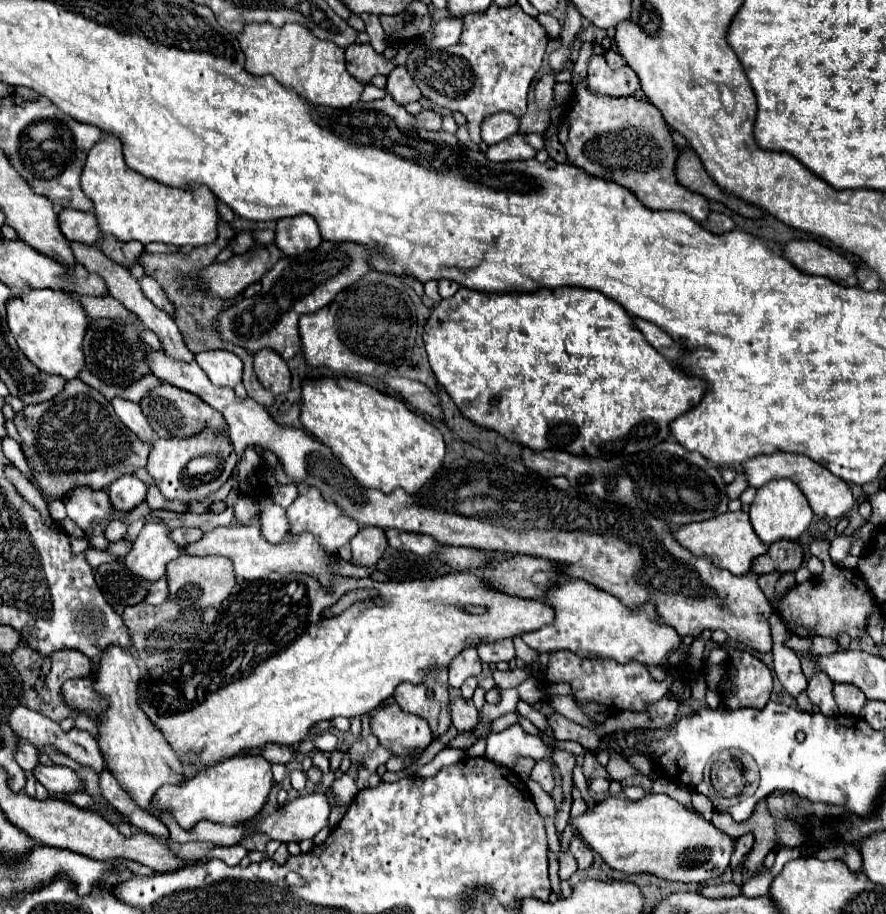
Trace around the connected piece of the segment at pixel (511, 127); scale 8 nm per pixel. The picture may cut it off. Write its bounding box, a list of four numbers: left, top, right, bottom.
[481,111,519,145]

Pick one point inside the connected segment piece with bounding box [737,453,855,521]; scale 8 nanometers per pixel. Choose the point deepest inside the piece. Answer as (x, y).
(830, 497)

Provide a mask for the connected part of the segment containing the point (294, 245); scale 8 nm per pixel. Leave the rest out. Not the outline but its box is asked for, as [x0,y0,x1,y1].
[275,215,321,257]

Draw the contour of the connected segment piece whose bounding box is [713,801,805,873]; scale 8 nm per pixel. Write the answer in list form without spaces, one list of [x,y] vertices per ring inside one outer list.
[[[761,801],[749,821],[735,823],[727,815],[713,815],[713,825],[725,831],[729,837],[737,839],[745,833],[753,833],[755,843],[751,853],[747,855],[745,867],[755,873],[763,867],[763,859],[769,851],[775,851],[779,845],[803,845],[805,835],[799,827],[799,823],[787,821],[787,819],[773,819],[767,811],[767,803]]]

